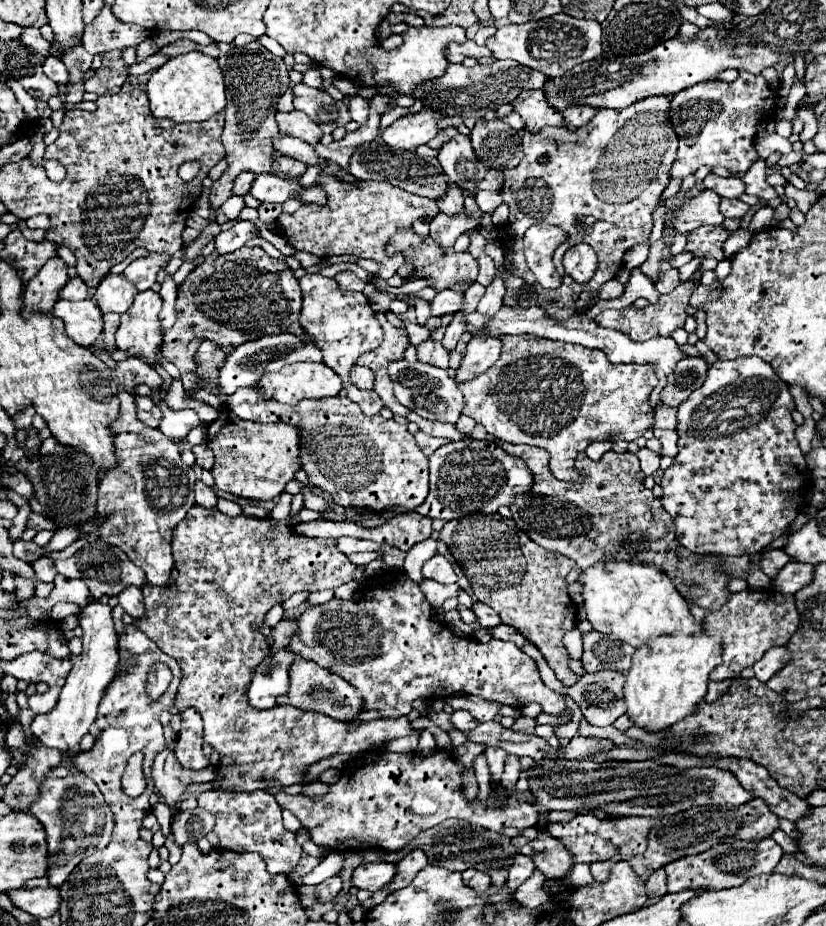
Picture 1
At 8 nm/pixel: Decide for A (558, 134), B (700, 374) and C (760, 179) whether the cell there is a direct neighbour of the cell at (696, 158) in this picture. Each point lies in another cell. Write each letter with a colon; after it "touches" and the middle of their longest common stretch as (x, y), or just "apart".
A: touches (676, 135)
B: apart
C: touches (751, 167)

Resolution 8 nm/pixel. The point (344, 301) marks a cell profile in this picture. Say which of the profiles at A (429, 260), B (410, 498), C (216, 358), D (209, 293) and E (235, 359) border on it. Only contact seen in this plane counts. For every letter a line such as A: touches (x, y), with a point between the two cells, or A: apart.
A: apart
B: touches (360, 407)
C: apart
D: touches (301, 306)
E: touches (315, 344)

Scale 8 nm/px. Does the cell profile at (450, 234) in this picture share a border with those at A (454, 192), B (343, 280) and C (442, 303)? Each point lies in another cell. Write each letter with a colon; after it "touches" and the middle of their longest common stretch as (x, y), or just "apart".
A: touches (452, 214)
B: apart
C: apart

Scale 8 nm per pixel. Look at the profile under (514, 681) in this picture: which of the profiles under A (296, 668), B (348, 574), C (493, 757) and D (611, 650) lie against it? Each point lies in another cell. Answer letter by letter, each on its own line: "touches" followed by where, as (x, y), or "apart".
A: touches (335, 673)
B: touches (394, 718)
C: apart
D: apart

